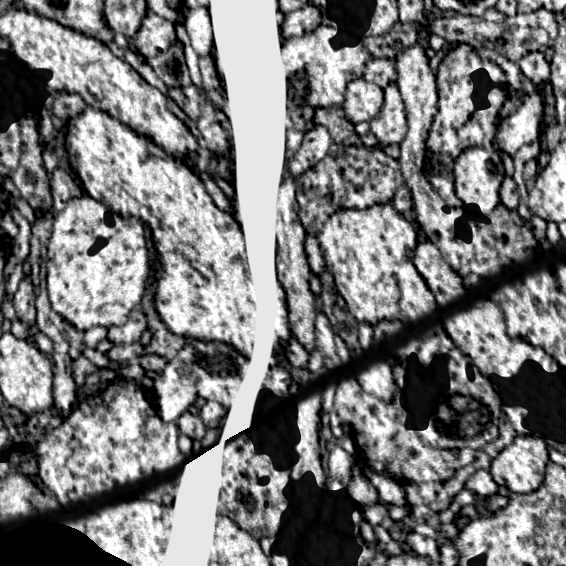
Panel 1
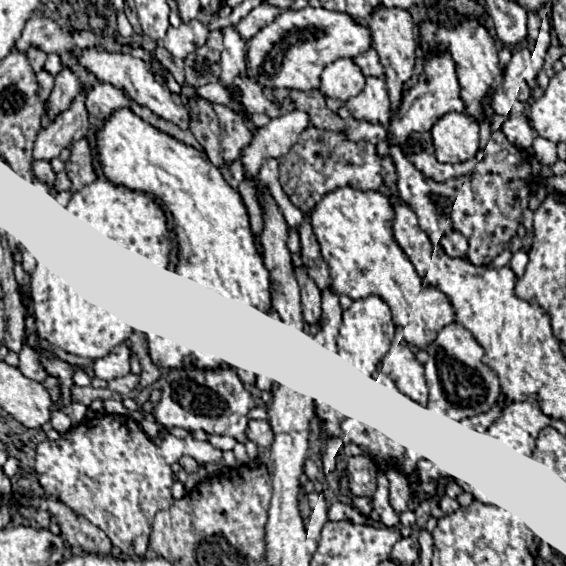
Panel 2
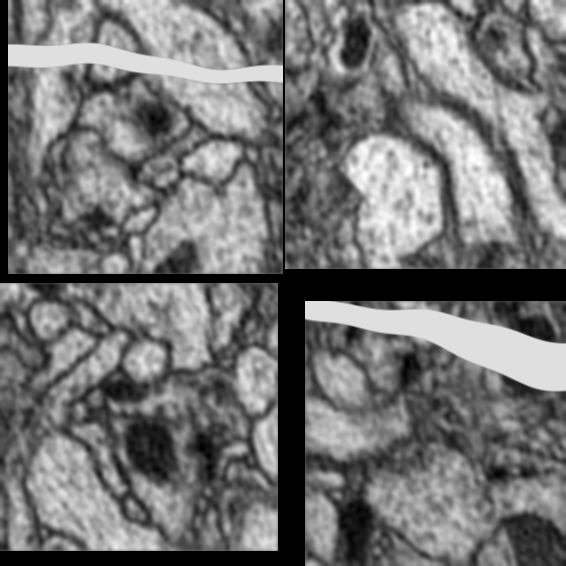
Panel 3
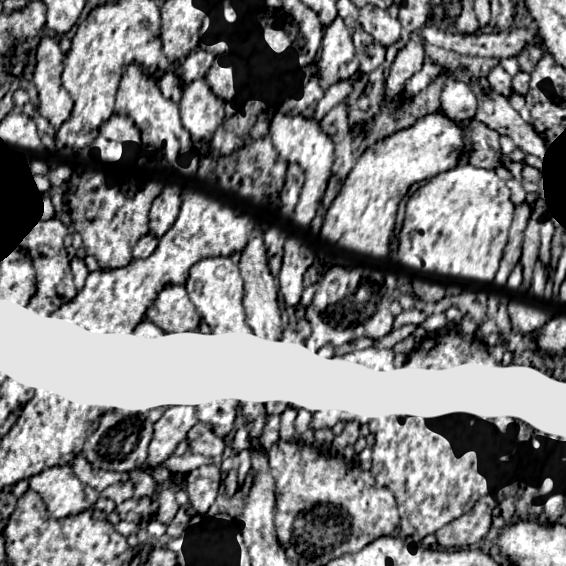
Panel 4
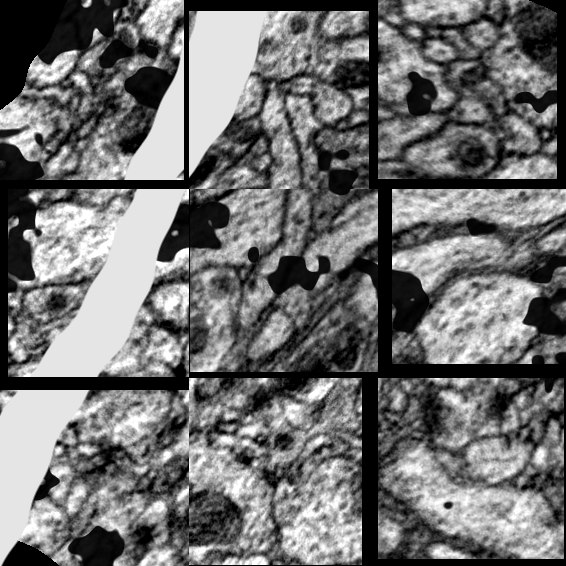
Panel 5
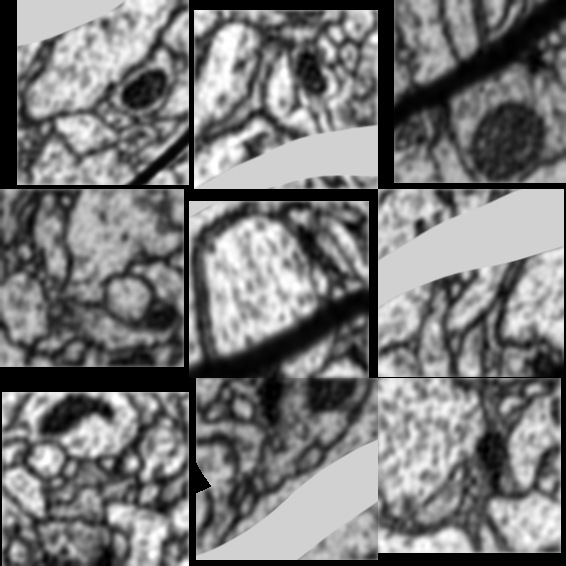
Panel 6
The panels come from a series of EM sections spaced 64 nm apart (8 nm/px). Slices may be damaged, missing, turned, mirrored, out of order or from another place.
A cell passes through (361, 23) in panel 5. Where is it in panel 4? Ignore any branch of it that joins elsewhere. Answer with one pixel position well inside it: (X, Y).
(181, 16)

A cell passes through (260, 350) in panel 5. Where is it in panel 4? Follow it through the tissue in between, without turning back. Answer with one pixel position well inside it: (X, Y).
(298, 255)

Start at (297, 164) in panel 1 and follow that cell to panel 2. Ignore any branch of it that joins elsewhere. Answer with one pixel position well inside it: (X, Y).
(271, 142)

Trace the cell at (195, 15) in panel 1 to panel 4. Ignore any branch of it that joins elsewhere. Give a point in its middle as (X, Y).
(338, 61)

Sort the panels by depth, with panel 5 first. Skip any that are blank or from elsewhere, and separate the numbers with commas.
5, 3, 6, 4, 2, 1

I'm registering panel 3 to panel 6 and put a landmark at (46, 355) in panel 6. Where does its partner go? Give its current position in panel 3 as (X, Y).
(231, 422)

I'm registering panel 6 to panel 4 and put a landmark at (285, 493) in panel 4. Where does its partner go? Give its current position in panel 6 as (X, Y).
(468, 102)

